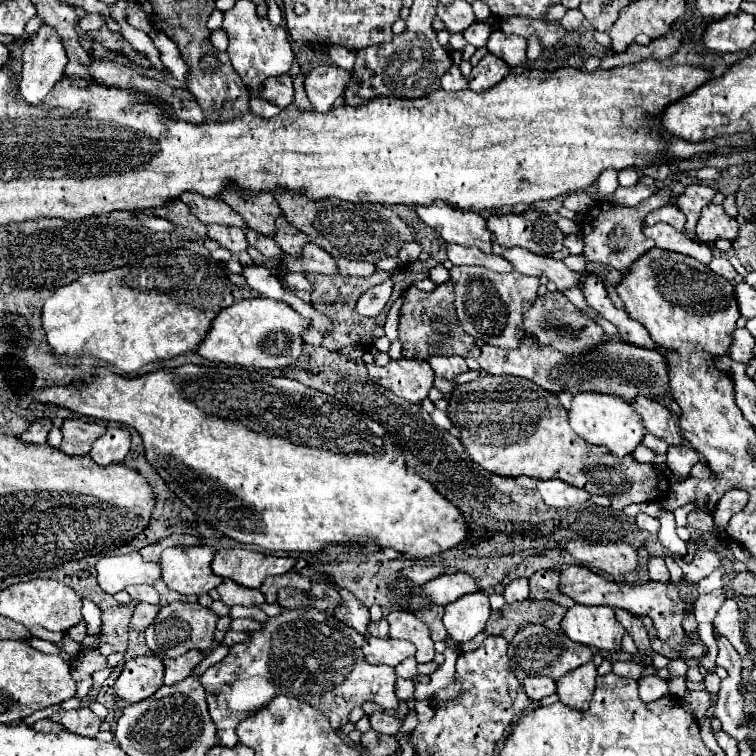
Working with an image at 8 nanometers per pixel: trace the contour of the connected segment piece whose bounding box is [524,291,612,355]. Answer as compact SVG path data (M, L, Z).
M560 291L546 293L544 297L538 297L534 301L534 305L524 313L524 329L526 329L526 333L536 335L540 345L556 347L558 351L562 351L566 355L580 355L588 349L592 349L596 343L612 339L594 321L582 317L580 309L576 309Z

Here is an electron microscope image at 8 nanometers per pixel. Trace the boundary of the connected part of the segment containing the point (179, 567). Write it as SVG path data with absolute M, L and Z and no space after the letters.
M208 545L168 547L160 559L162 579L172 591L182 595L206 595L222 583L210 569L212 557L214 551Z

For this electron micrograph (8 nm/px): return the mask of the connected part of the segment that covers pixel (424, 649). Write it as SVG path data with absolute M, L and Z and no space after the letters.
M392 611L388 613L390 637L408 639L416 645L416 661L428 663L434 657L434 641L430 639L428 627L410 611Z

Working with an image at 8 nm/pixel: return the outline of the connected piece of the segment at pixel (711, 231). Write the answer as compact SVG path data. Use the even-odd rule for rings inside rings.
M710 203L702 211L702 217L696 227L696 235L704 243L712 243L718 237L732 241L738 235L738 221L734 217L730 217L722 205Z

